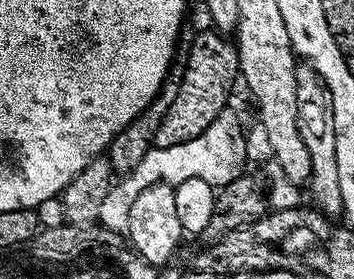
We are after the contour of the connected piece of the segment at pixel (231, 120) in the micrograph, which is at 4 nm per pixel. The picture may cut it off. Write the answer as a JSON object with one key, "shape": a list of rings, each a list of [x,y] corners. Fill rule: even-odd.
{"shape":[[[232,106],[224,107],[222,112],[214,118],[213,124],[201,134],[192,137],[184,144],[176,144],[171,148],[158,149],[153,146],[145,156],[134,164],[129,174],[123,175],[108,190],[108,195],[102,201],[99,225],[105,230],[112,231],[113,235],[120,236],[128,229],[130,220],[130,208],[138,195],[146,188],[155,186],[158,182],[175,184],[186,180],[206,180],[206,184],[213,188],[219,188],[230,184],[235,178],[241,177],[242,169],[247,167],[245,156],[244,127],[242,128],[237,112]]]}

